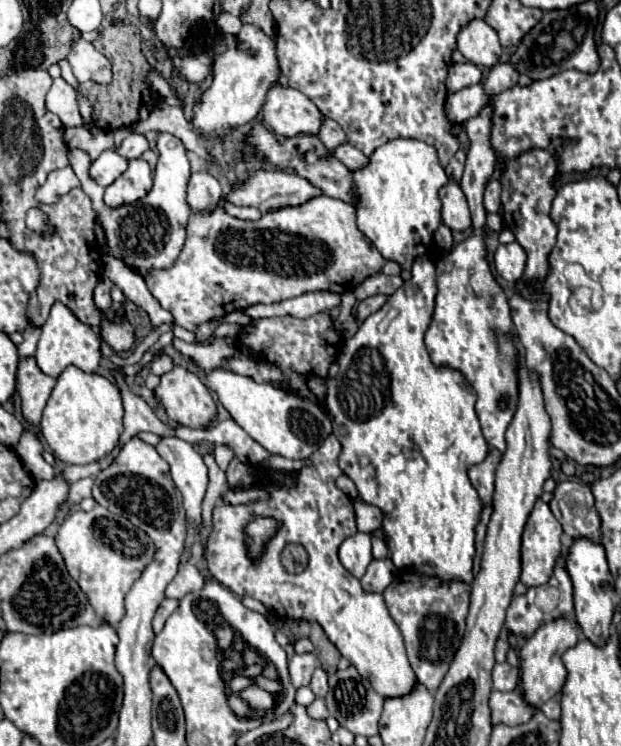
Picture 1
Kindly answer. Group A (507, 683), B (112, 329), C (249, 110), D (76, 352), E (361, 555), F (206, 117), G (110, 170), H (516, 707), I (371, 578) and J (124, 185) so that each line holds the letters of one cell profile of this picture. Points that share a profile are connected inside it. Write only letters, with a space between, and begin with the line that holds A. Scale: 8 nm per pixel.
A
B
C F
D
E
G
H
I
J

